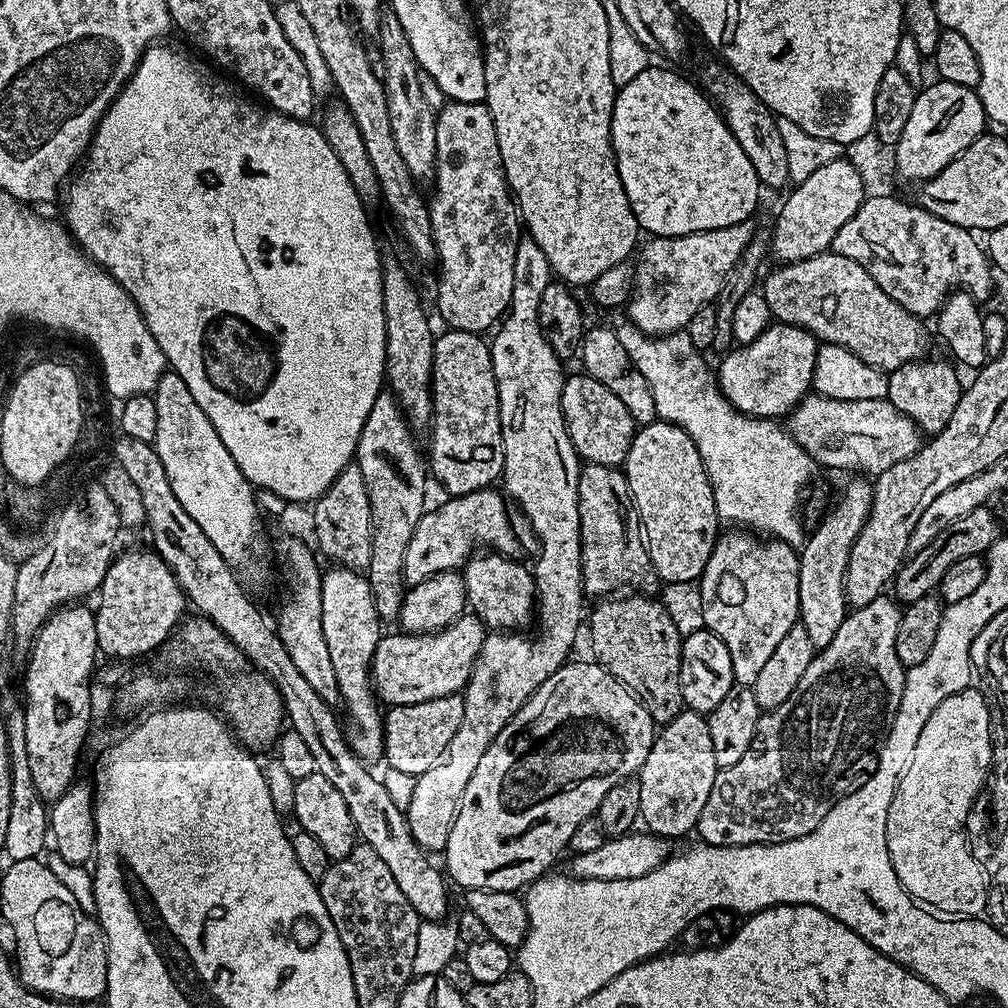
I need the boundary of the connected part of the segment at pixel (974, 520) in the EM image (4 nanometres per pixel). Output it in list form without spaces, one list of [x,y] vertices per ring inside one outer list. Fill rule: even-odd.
[[[985,506],[970,510],[970,514],[962,514],[962,518],[950,522],[950,526],[943,528],[934,538],[934,542],[930,542],[922,550],[911,553],[905,559],[894,577],[894,596],[901,605],[908,605],[916,602],[918,598],[935,593],[946,570],[950,570],[954,562],[971,556],[983,557],[992,547],[992,543],[1001,539],[1000,524],[990,509],[991,507]]]

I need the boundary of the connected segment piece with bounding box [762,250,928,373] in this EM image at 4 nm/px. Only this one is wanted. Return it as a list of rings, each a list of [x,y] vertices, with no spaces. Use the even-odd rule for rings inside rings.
[[[829,250],[805,260],[781,263],[779,267],[773,276],[765,275],[762,280],[766,306],[770,306],[779,323],[805,328],[817,341],[844,347],[884,373],[927,353],[925,321],[891,300],[854,258],[842,258],[842,254]]]

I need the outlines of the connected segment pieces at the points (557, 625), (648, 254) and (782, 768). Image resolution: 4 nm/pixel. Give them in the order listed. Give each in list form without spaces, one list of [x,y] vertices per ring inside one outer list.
[[[518,258],[514,262],[512,307],[499,321],[495,329],[496,337],[491,337],[490,347],[504,443],[503,491],[520,503],[521,510],[528,515],[540,539],[536,568],[531,569],[532,579],[536,581],[540,629],[533,640],[520,636],[524,634],[505,634],[500,630],[484,637],[480,652],[472,664],[468,687],[462,692],[462,726],[458,726],[454,738],[450,738],[450,746],[446,746],[436,765],[426,770],[426,774],[416,777],[413,798],[406,811],[414,842],[418,842],[418,846],[429,854],[443,853],[447,846],[466,782],[470,782],[490,742],[498,738],[500,731],[535,694],[538,686],[542,686],[550,674],[566,663],[576,644],[576,635],[582,632],[586,601],[580,565],[578,518],[578,478],[582,461],[568,437],[560,405],[566,379],[565,373],[560,373],[562,361],[554,354],[538,326],[538,302],[554,273],[547,260],[535,259]]]
[[[747,219],[734,226],[722,226],[718,230],[695,232],[685,236],[652,236],[639,249],[634,260],[632,295],[626,305],[627,319],[647,336],[667,336],[669,332],[684,330],[700,307],[711,305],[726,282],[726,274],[738,262],[742,250],[752,241],[753,221]]]
[[[882,594],[874,598],[874,602],[866,602],[866,606],[852,608],[844,617],[842,626],[838,626],[838,634],[830,641],[830,646],[819,649],[813,655],[810,666],[806,666],[806,674],[802,674],[798,686],[782,702],[782,706],[767,709],[761,715],[758,726],[754,730],[754,738],[750,738],[750,746],[742,759],[734,762],[734,766],[722,768],[717,771],[714,778],[714,786],[710,790],[710,798],[706,798],[706,806],[702,806],[702,814],[698,818],[695,831],[700,832],[699,839],[705,844],[717,844],[720,848],[733,848],[739,844],[781,844],[794,838],[802,838],[810,834],[830,814],[830,810],[844,796],[854,794],[858,786],[866,786],[866,782],[872,780],[874,770],[878,770],[880,751],[884,745],[884,738],[888,735],[890,726],[894,722],[894,714],[898,710],[898,702],[902,702],[902,690],[904,689],[904,674],[906,669],[895,654],[895,638],[897,637],[898,624],[901,616],[901,605],[891,595]]]

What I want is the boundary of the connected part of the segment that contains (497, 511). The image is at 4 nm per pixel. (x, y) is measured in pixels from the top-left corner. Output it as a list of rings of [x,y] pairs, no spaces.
[[[495,487],[483,488],[465,496],[454,496],[445,499],[445,504],[440,504],[436,509],[425,511],[424,517],[418,522],[414,534],[410,538],[410,546],[406,546],[404,559],[404,579],[409,585],[422,582],[439,572],[450,572],[463,569],[464,565],[472,559],[474,553],[485,544],[485,549],[501,556],[515,557],[516,532],[512,529],[512,520],[508,517],[508,508],[504,505],[505,497]]]

